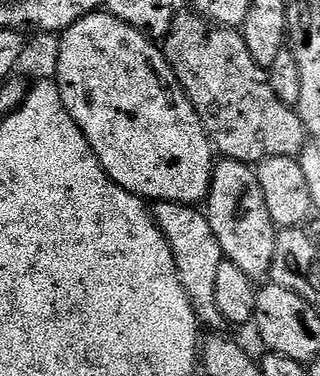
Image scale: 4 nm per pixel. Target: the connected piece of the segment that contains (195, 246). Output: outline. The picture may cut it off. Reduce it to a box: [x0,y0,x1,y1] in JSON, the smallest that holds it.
[151,202,225,329]

